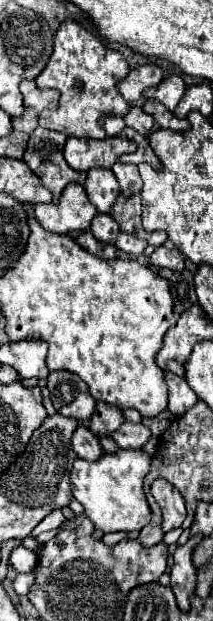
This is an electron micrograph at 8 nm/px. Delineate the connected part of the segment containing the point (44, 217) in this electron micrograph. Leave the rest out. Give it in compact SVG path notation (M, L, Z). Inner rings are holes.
M67 186L59 198L59 204L37 204L35 218L39 224L57 234L85 232L91 226L97 208L85 198L83 186Z

